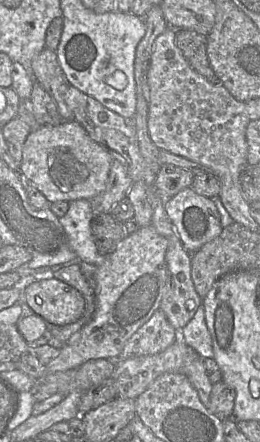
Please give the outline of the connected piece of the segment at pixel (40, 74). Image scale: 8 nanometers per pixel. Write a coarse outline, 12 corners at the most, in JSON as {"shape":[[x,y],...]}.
{"shape":[[56,51],[33,58],[34,81],[53,97],[62,120],[74,120],[65,103],[68,84]]}

